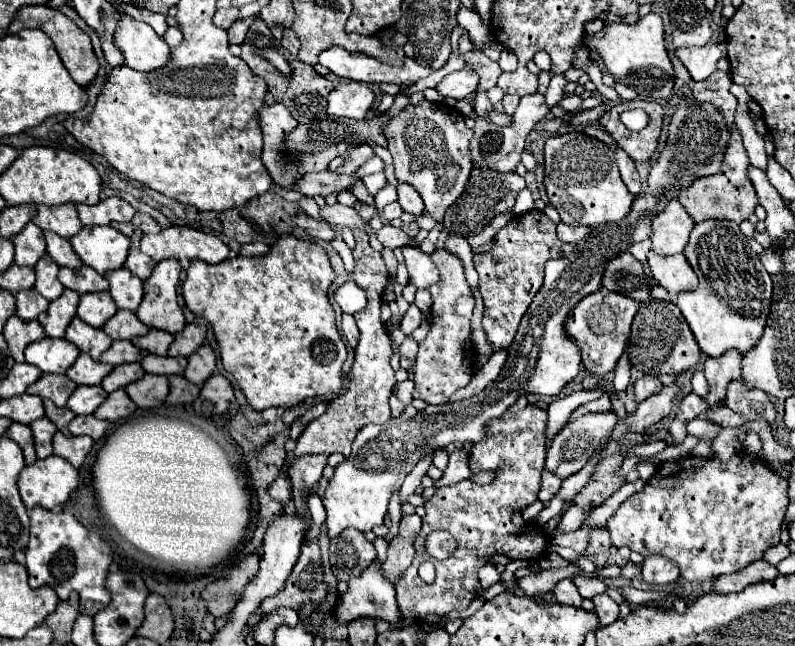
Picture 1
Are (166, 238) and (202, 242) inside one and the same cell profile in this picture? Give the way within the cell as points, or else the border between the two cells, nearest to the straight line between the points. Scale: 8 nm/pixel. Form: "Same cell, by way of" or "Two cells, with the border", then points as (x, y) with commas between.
Same cell, by way of (182, 242)

